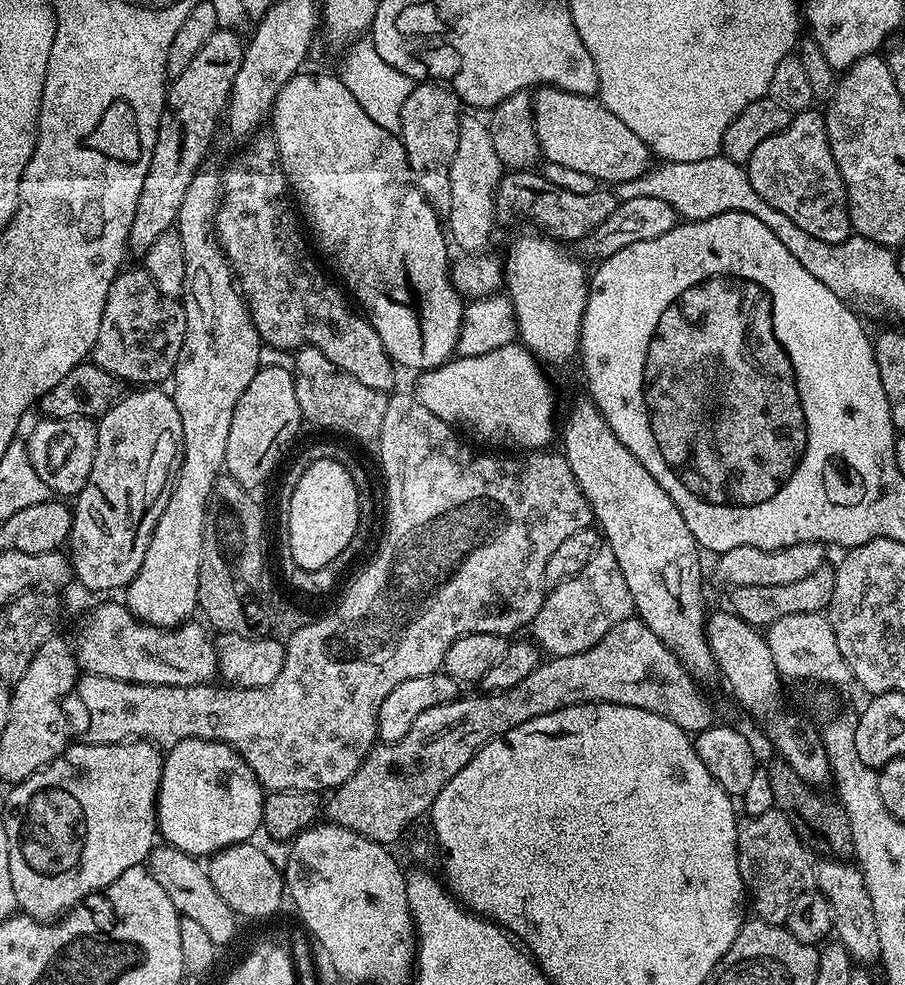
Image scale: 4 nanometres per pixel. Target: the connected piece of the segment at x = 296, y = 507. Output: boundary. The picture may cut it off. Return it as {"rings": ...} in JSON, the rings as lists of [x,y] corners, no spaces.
{"rings":[[[334,460],[314,462],[286,496],[289,514],[289,550],[292,564],[318,570],[342,554],[359,526],[359,494],[349,470]]]}

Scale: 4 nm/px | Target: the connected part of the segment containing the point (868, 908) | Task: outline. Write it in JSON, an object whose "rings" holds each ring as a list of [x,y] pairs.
{"rings":[[[840,858],[821,859],[816,866],[815,891],[821,892],[830,902],[834,914],[832,927],[835,939],[848,951],[853,961],[864,966],[872,966],[872,963],[875,965],[880,958],[878,922],[874,922],[870,890],[866,890],[866,882],[859,867]]]}

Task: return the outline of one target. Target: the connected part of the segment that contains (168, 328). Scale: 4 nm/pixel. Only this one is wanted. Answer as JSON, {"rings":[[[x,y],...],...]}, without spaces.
{"rings":[[[121,271],[112,279],[106,310],[102,310],[102,326],[98,326],[98,338],[90,356],[99,368],[125,383],[134,382],[138,386],[162,384],[171,379],[186,338],[184,305],[177,297],[162,294],[147,272],[128,271]]]}

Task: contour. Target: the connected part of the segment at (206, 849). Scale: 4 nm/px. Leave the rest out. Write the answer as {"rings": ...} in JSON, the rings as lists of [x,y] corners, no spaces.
{"rings":[[[186,738],[182,742],[178,742],[174,747],[167,749],[164,756],[164,769],[162,770],[162,778],[160,779],[160,792],[156,795],[156,823],[158,832],[167,843],[173,844],[178,850],[182,850],[186,854],[197,858],[208,858],[213,854],[221,852],[222,849],[228,848],[231,844],[242,844],[253,839],[256,828],[262,824],[262,810],[264,809],[264,797],[266,790],[258,782],[258,778],[254,774],[254,770],[250,770],[247,762],[234,751],[228,744],[223,744],[217,740],[203,740],[202,738]]]}

